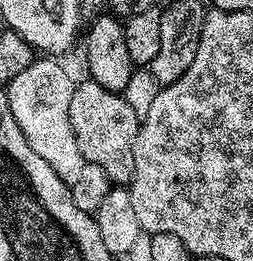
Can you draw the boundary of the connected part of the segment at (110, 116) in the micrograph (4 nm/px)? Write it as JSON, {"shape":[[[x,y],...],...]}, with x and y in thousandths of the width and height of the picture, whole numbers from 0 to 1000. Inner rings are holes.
{"shape":[[[352,299],[316,303],[289,345],[289,375],[273,387],[273,467],[289,467],[289,529],[304,529],[340,625],[399,636],[435,682],[443,709],[514,709],[526,667],[526,559],[549,510],[557,448],[526,437],[510,391],[447,345],[415,345],[415,330],[383,330]]]}

